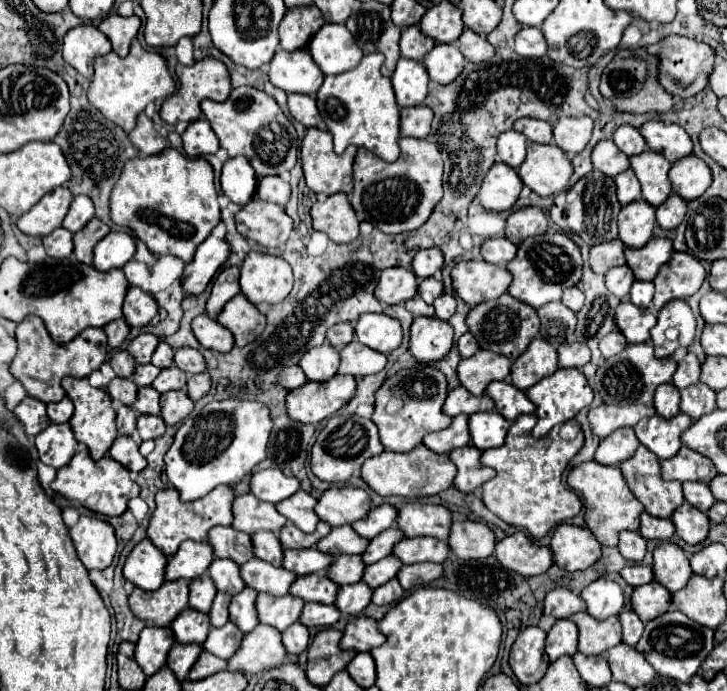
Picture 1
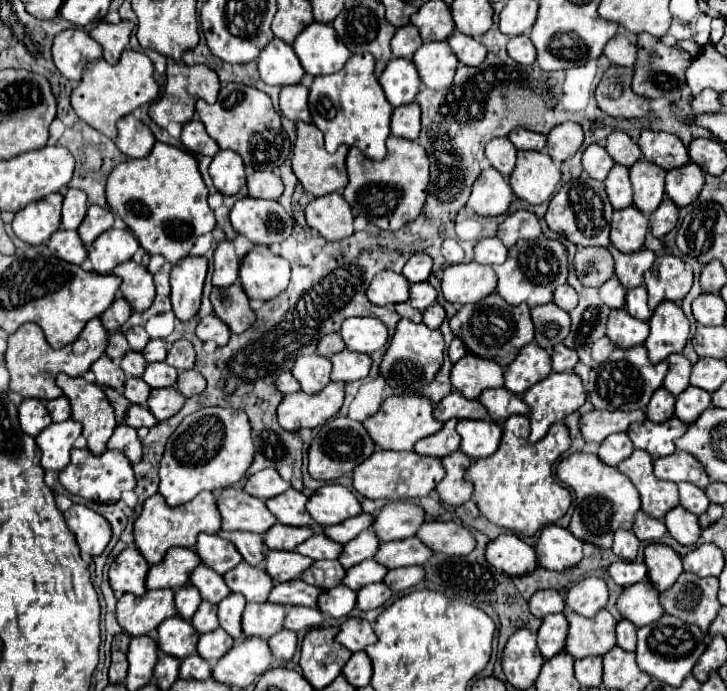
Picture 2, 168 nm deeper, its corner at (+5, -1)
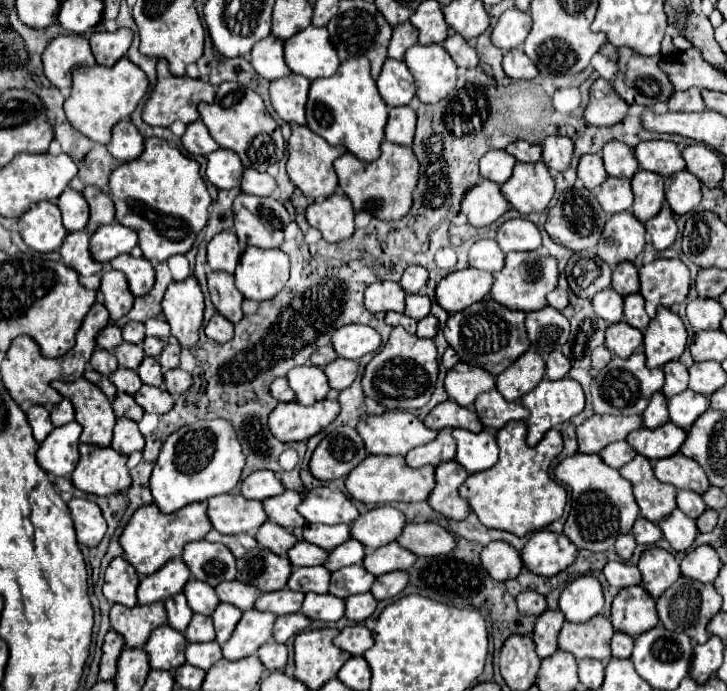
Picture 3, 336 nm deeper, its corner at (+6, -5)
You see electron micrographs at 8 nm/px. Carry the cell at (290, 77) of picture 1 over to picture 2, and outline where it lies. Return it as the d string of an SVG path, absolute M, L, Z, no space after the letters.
M278 38L262 50L262 56L258 56L258 72L262 82L270 86L294 86L300 84L306 74L292 46Z

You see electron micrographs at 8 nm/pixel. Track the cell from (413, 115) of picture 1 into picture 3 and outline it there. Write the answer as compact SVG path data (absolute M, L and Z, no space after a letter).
M409 106L389 108L389 120L385 126L385 138L393 144L411 146L415 136L415 110Z

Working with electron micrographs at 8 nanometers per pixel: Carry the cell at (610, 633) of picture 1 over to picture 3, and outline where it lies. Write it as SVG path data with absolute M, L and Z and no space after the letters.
M597 614L593 620L585 624L565 622L559 632L559 648L571 652L577 660L595 658L605 660L609 658L609 640L615 634L609 618Z

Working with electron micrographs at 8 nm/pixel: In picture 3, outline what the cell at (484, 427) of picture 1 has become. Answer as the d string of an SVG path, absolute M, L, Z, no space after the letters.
M453 430L453 438L457 440L457 456L455 460L469 472L481 472L491 468L497 462L499 448L495 436L489 432L465 432L465 430Z

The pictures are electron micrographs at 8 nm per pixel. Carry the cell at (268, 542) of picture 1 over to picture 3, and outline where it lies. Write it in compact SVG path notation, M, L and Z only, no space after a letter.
M209 530L207 536L205 536L205 540L225 544L235 558L241 558L249 548L257 546L253 534L229 534L229 536L225 536L225 534L219 534L217 530Z

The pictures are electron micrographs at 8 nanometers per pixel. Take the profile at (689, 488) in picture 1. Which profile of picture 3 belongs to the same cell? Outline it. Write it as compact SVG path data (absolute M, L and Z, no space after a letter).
M679 490L677 492L677 506L683 514L687 514L689 518L699 518L703 512L705 512L705 502L699 494L693 494L689 490Z

